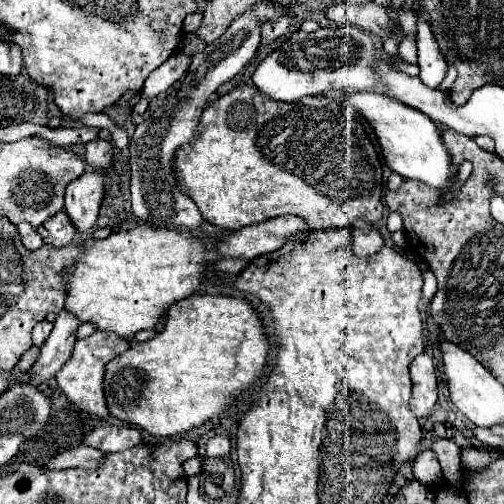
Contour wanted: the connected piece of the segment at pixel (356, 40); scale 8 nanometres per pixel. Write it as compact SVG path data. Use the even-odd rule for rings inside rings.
M353 25L319 29L315 33L295 31L279 49L271 51L259 63L251 81L261 93L275 101L299 101L301 97L323 95L331 89L345 93L381 91L381 83L377 83L377 79L373 79L373 71L369 71L369 51L373 49L375 45L371 35Z

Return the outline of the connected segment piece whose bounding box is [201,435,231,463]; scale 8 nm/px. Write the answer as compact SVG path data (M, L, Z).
M217 435L217 437L213 437L213 439L207 443L207 453L205 453L205 457L201 459L201 463L203 463L205 459L211 459L211 457L217 457L217 459L227 457L229 451L231 451L231 443L229 443L229 439Z

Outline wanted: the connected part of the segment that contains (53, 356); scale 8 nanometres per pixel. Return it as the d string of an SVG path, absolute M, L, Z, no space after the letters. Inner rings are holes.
M61 311L55 319L55 327L45 345L41 345L41 355L31 369L31 383L43 383L51 379L59 367L69 359L73 345L77 341L77 327L81 321L71 311Z

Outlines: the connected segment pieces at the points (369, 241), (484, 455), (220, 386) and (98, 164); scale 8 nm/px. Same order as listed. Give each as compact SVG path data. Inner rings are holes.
M351 229L351 237L355 255L373 255L383 247L383 237L377 229Z
M461 447L461 465L465 469L481 469L495 457L499 455L483 447Z
M193 295L175 303L167 311L167 321L151 341L131 343L129 351L107 363L105 373L105 397L113 417L137 425L153 437L171 437L185 433L205 421L229 411L229 405L237 395L249 391L261 375L267 363L269 339L263 323L249 301L239 297L211 297Z
M95 139L95 141L87 143L85 149L87 149L85 161L89 165L93 165L93 169L107 169L107 167L111 167L111 157L113 157L111 143L107 143L103 139Z

